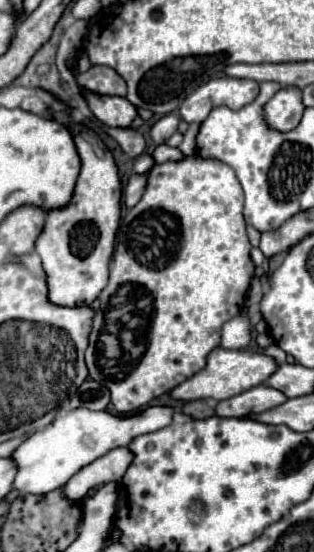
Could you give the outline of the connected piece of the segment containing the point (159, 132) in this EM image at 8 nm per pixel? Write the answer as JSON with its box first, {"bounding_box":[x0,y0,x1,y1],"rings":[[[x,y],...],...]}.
{"bounding_box":[150,114,180,144],"rings":[[[168,114],[164,118],[160,118],[152,130],[150,130],[150,136],[156,144],[164,144],[176,130],[178,130],[178,124],[180,124],[180,118],[176,114]]]}

